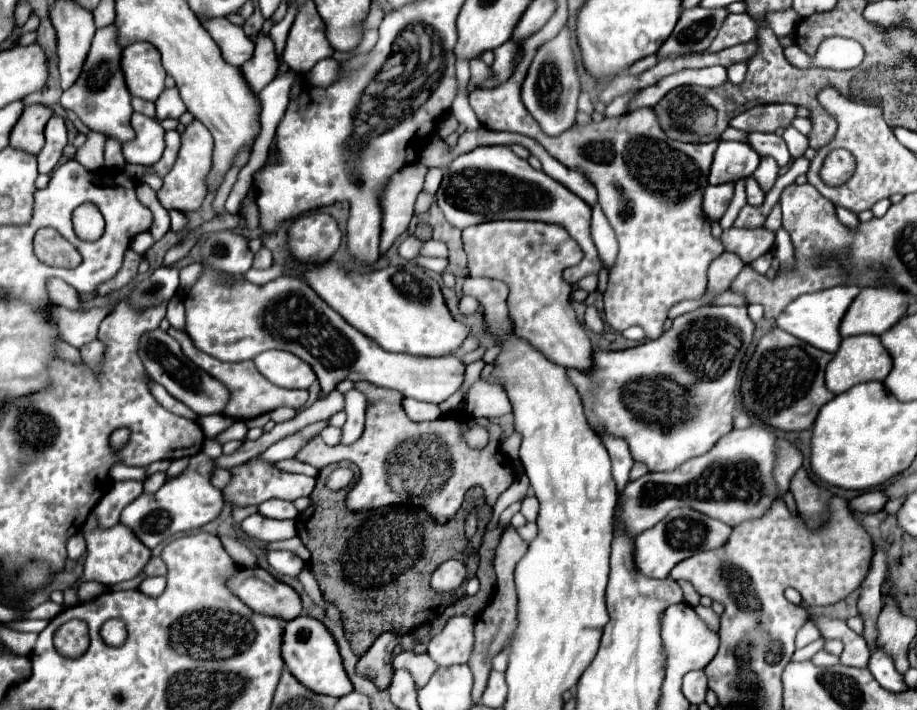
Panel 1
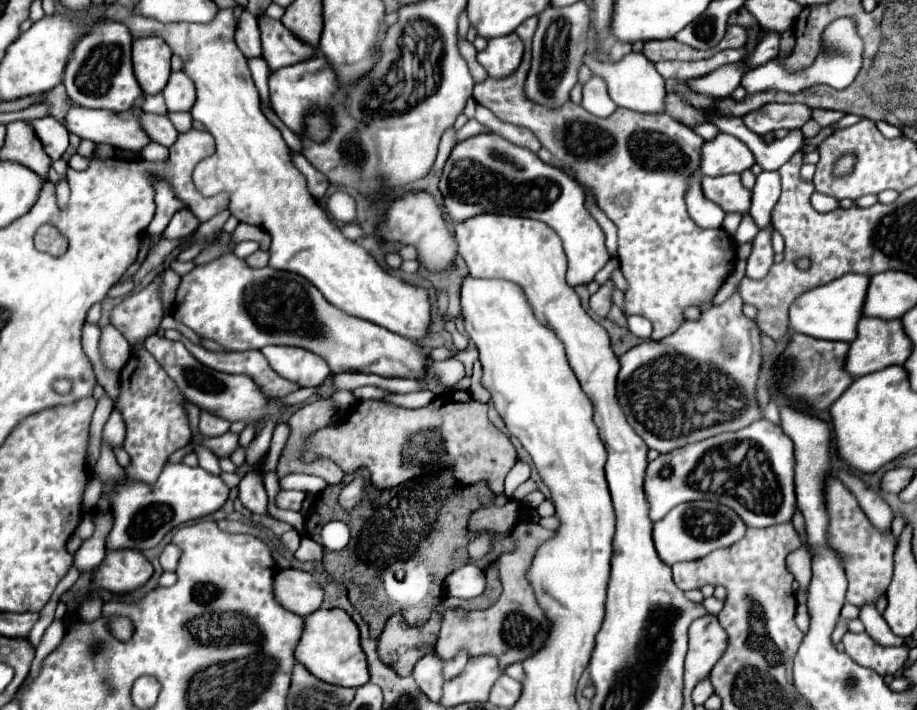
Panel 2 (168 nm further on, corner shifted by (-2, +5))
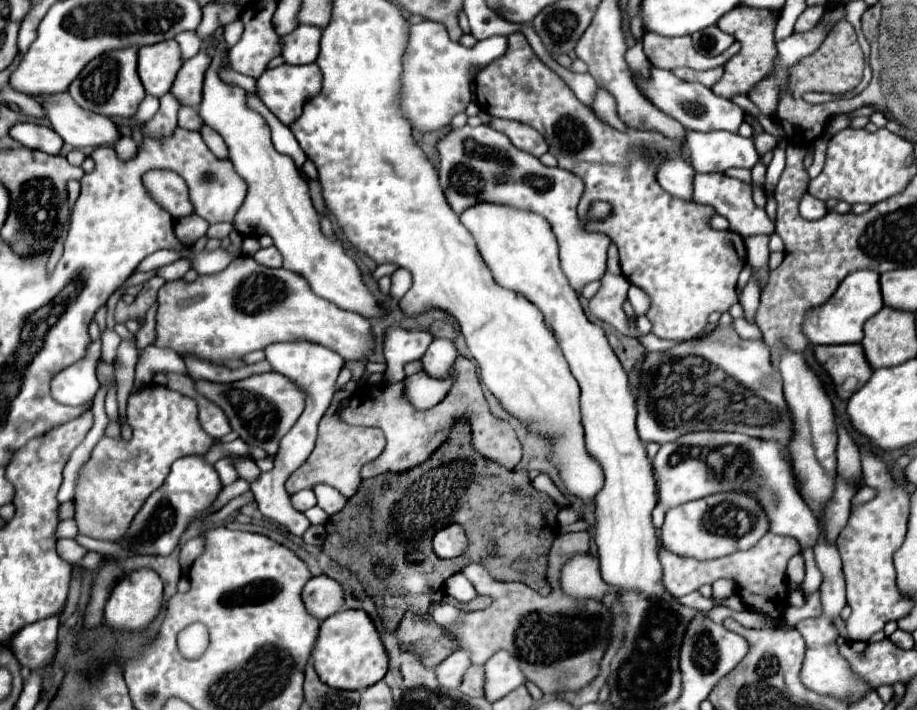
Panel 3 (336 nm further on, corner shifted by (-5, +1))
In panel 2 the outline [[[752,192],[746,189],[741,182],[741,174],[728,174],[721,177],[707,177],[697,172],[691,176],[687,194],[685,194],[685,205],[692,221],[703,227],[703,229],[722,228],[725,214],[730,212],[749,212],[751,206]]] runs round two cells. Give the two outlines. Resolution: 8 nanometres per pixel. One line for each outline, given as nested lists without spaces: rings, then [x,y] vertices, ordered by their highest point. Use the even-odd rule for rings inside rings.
[[[699,172],[691,176],[687,194],[685,194],[685,205],[692,221],[703,227],[703,229],[722,228],[725,212],[720,206],[706,199],[701,189],[703,175]]]
[[[728,174],[721,177],[703,176],[701,189],[706,199],[720,206],[725,214],[749,212],[752,192],[741,182],[741,174]]]

